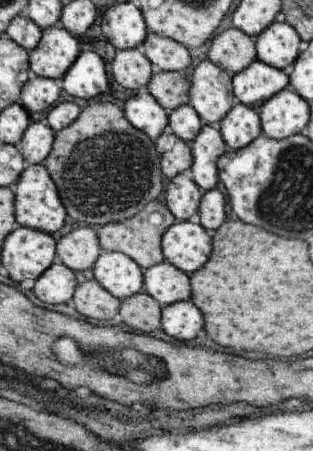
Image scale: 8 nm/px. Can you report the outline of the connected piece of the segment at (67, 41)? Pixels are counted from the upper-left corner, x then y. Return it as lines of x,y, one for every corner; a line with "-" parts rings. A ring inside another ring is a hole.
61,25
42,30
42,38
31,51
30,68
37,76
59,83
73,62
79,57
79,41

